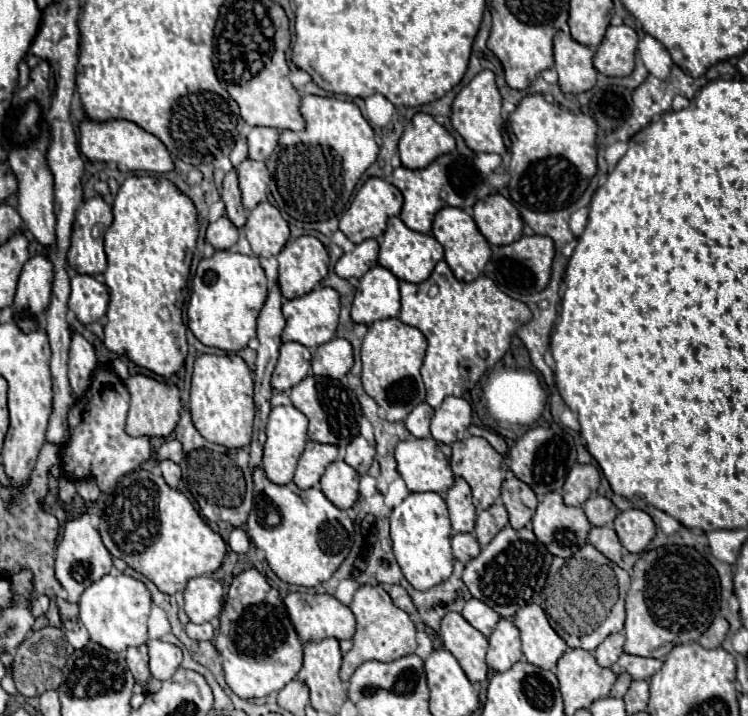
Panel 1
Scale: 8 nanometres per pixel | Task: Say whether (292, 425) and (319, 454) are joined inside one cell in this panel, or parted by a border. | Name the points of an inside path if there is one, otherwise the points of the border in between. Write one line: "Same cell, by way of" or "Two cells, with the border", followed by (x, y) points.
Two cells, with the border (291, 483), (293, 477), (295, 476), (295, 471), (299, 459), (301, 458), (303, 451), (305, 450), (308, 440)

